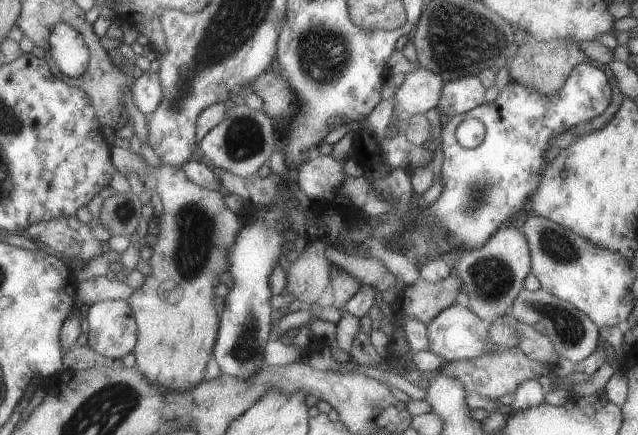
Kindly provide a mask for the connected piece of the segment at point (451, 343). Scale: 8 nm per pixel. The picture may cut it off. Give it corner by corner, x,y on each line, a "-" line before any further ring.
459,304
446,307
426,324
427,350
439,356
444,363
471,359
486,353
499,353
502,349
490,342
487,327
468,307

